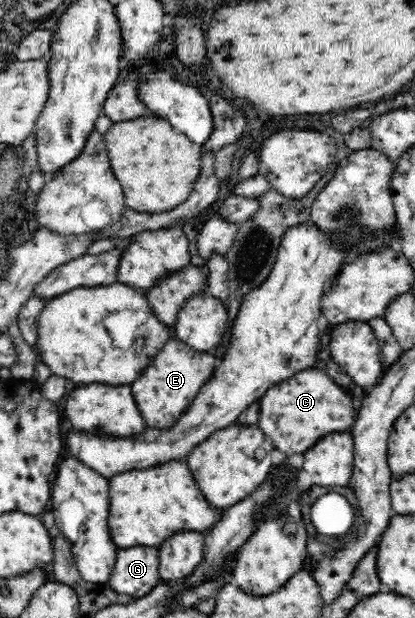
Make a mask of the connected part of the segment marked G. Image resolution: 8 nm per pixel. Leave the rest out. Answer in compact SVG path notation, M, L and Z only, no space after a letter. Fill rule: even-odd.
M133 546L127 550L119 550L116 561L114 562L113 572L110 574L108 583L111 589L119 594L128 594L135 599L147 594L158 583L162 582L159 572L159 553L155 546Z

